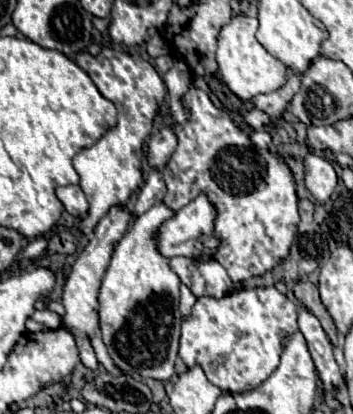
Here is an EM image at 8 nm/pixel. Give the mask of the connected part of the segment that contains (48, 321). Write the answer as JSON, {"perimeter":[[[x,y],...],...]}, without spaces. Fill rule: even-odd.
{"perimeter":[[[44,309],[42,313],[40,313],[40,311],[36,311],[36,313],[34,313],[34,317],[36,317],[40,323],[44,323],[46,327],[50,327],[50,329],[58,327],[58,323],[60,323],[60,315],[56,315],[56,313],[48,311],[48,309]],[[40,315],[42,315],[42,317],[40,317]]]}

